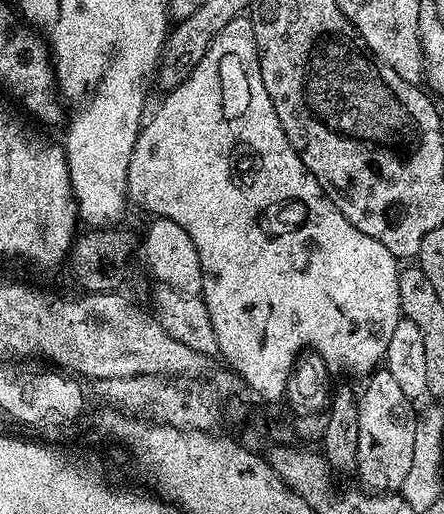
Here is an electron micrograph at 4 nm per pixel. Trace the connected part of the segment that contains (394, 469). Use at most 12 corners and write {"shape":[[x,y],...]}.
{"shape":[[375,370],[358,397],[356,475],[398,493],[416,450],[415,404]]}

